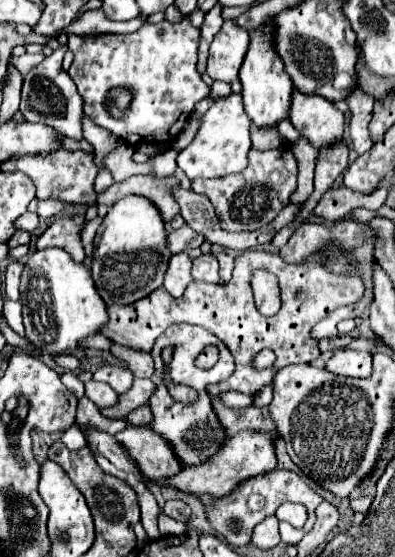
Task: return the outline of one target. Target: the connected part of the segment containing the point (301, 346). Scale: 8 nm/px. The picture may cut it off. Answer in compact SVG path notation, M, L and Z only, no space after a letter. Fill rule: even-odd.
M327 242L321 250L313 252L313 256L301 260L301 264L297 262L289 264L273 252L245 250L239 256L235 256L233 278L225 286L191 282L181 298L173 298L169 296L169 292L165 292L165 288L157 288L153 294L145 296L145 300L137 300L135 304L129 306L113 304L107 308L109 324L101 330L101 334L121 346L151 352L157 336L161 336L173 322L187 322L201 326L211 334L215 334L223 344L227 344L227 348L235 358L235 372L231 374L231 378L215 386L207 386L209 396L219 396L225 390L237 390L241 394L255 396L273 378L273 370L255 372L251 368L251 360L259 350L273 348L273 352L277 354L275 364L279 368L301 364L301 362L313 362L321 354L317 348L317 340L309 336L313 324L323 320L331 310L339 306L355 304L363 298L365 286L357 272L335 274L327 268L329 260L335 260L337 256L343 254L345 252L337 242ZM255 270L267 270L279 278L281 310L275 316L267 318L255 308L255 298L251 288L251 276Z

